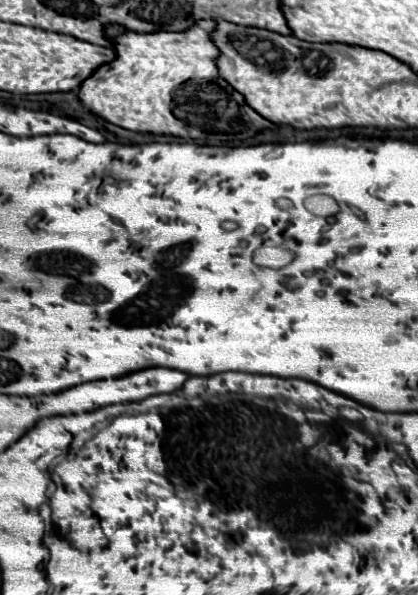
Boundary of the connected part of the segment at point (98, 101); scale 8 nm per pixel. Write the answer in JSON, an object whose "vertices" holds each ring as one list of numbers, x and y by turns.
{"vertices":[[201,19,193,23,193,27,185,31,155,31,155,33,137,33,125,31,123,35,113,39,115,59,97,67,89,79,85,79,79,87,81,103,95,115,111,121,129,131,143,133,161,133,175,135,187,141,199,141,207,145,227,145,239,147,245,145,249,137,259,133,261,129,275,129,275,125,263,119,255,109,251,109,245,99,219,77,213,59,219,55,217,47,209,39,213,21]]}

